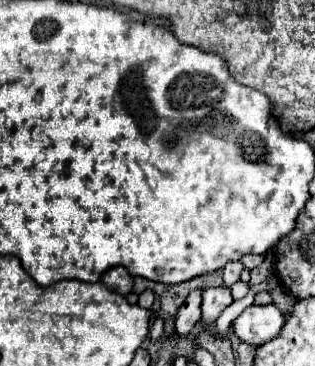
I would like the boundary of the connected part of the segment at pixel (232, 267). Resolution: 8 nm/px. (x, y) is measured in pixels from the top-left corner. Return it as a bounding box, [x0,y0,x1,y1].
[222,262,244,286]

